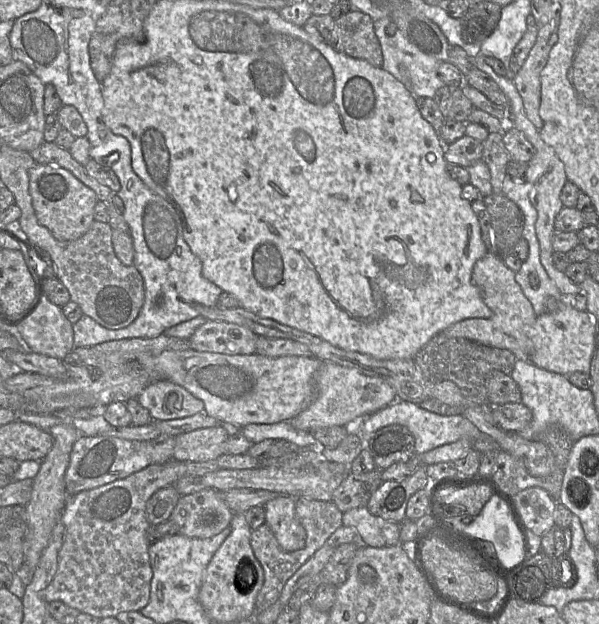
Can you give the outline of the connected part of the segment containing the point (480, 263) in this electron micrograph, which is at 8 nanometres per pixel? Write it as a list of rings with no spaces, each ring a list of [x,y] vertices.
[[[487,252],[474,264],[471,280],[479,289],[484,303],[492,311],[492,317],[464,319],[445,328],[441,333],[449,338],[465,338],[485,346],[507,349],[515,355],[517,360],[530,362],[534,351],[531,328],[537,316],[532,304],[516,282],[515,272],[509,269],[501,258]]]

